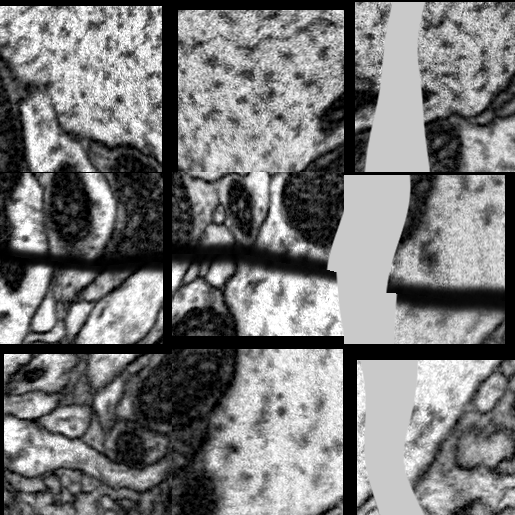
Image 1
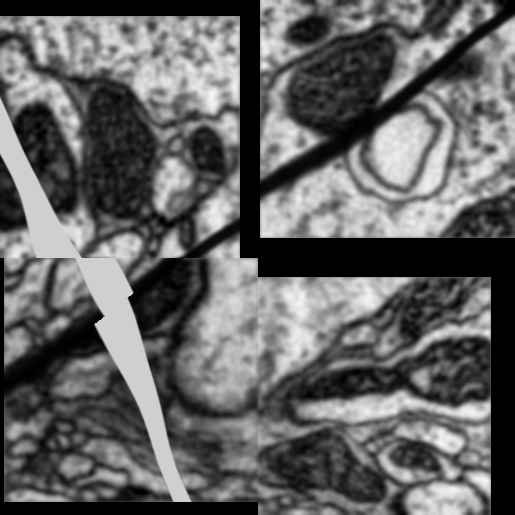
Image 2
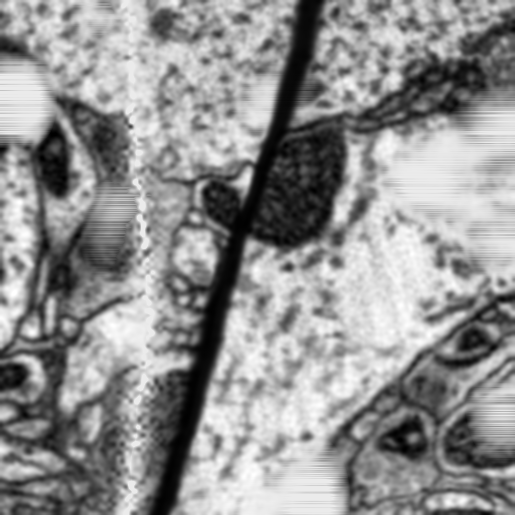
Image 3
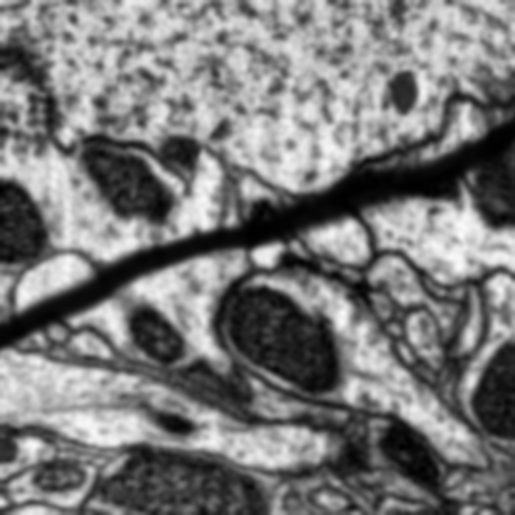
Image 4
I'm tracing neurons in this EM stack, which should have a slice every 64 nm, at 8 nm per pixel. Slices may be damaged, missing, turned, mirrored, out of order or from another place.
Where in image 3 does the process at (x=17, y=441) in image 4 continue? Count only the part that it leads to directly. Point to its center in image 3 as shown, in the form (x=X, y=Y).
(x=462, y=501)

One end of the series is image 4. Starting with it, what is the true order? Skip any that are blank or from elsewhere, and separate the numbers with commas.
4, 2, 1, 3

